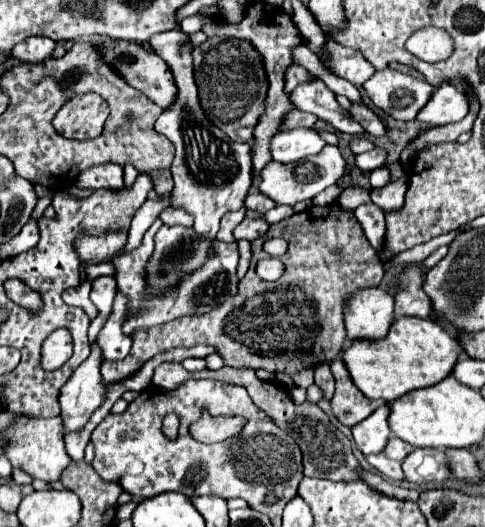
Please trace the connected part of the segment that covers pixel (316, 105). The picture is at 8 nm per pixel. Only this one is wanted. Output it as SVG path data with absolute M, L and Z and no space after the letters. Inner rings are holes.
M320 79L298 85L292 93L292 103L296 105L296 109L312 113L318 119L328 121L342 133L348 133L352 137L358 137L365 133L363 127L340 107L336 95Z

